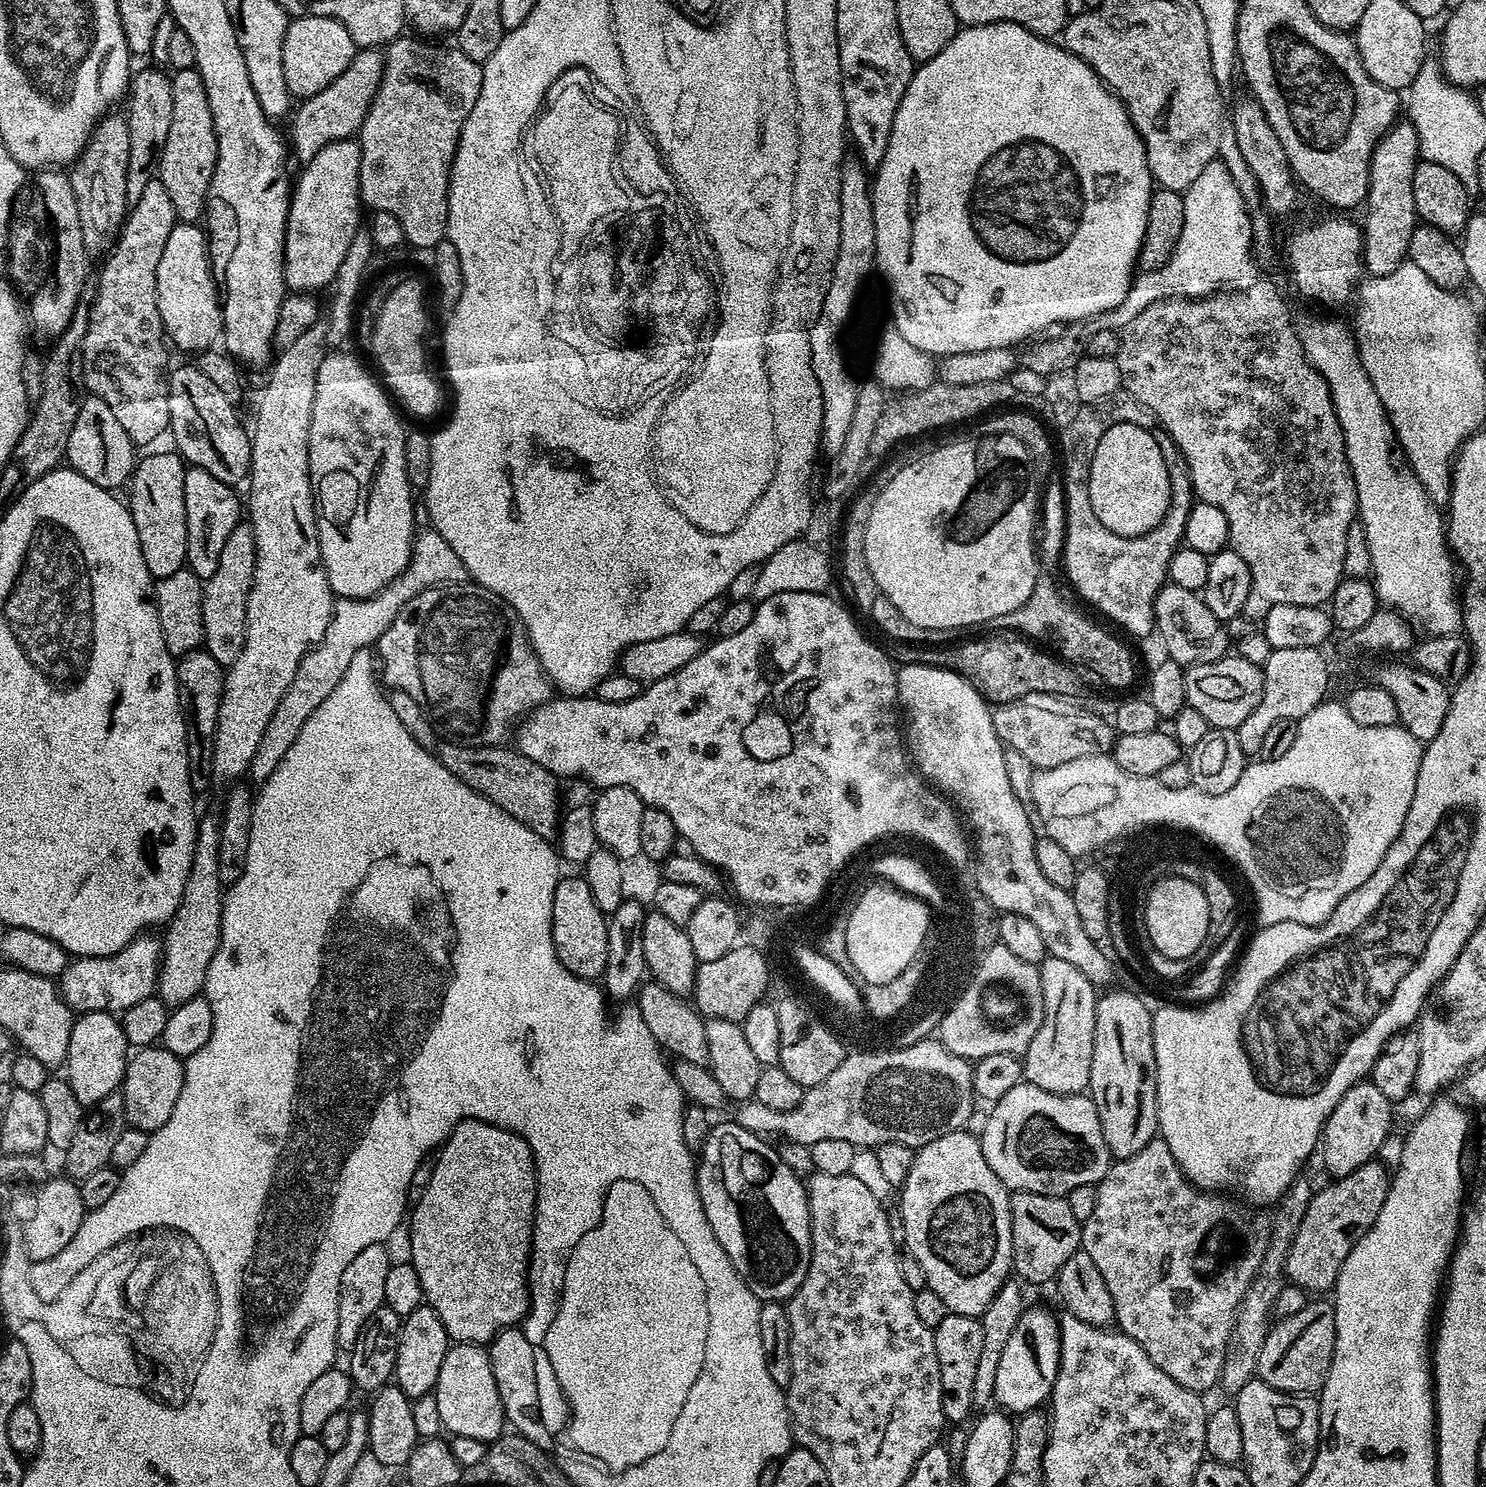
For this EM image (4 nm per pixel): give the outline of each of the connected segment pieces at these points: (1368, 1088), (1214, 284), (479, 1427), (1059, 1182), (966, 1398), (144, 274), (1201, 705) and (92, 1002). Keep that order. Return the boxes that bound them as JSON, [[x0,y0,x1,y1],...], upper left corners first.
[[1322,1082,1393,1178],[1018,160,1257,378],[434,1343,506,1442],[978,1082,1110,1197],[934,1312,982,1426],[84,178,178,446],[1185,654,1264,730],[58,934,162,1013]]

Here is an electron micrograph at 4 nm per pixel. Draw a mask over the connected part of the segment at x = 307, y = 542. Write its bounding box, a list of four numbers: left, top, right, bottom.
[212,322,334,781]

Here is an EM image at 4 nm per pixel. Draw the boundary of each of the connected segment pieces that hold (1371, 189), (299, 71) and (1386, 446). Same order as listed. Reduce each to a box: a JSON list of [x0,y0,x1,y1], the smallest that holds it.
[[1362,122,1420,277],[282,16,357,98],[1296,316,1462,637]]

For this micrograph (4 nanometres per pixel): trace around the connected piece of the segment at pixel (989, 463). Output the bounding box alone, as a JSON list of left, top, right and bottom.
[866,436,1038,628]

